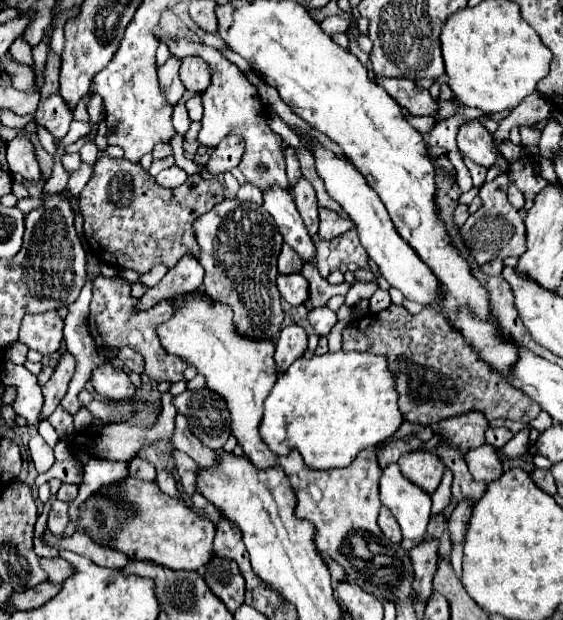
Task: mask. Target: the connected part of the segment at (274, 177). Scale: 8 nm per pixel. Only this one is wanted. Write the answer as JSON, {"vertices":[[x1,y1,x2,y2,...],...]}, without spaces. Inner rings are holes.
{"vertices":[[166,39,170,55,176,59,184,57,200,57,208,63,210,67,210,85,202,91,202,107,204,107,204,117,200,121,202,129,198,133,198,143,204,147,216,147,224,135,240,135,246,143,246,151,242,155,242,161,238,169,244,173,246,181,264,189,270,185,280,185,288,189,288,179,286,179,286,163,284,163,284,151,280,151,280,137,270,131,270,127,264,123,264,103,258,97,256,87,252,87,240,69,232,65,228,59,222,57,222,53,214,47,206,47,202,43,194,43,192,39],[260,167,266,167,266,171,260,171]]}

